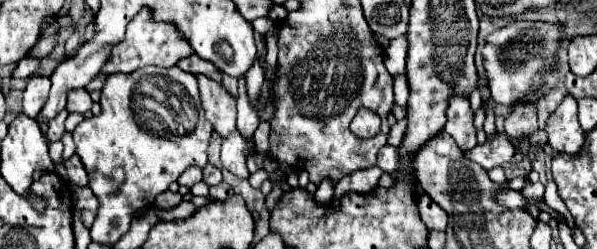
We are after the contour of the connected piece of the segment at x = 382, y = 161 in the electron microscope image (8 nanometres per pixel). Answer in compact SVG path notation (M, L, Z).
M383 146L383 148L381 148L381 154L377 156L377 166L379 166L383 172L393 174L393 172L397 170L397 162L399 162L397 148L395 148L395 146Z

